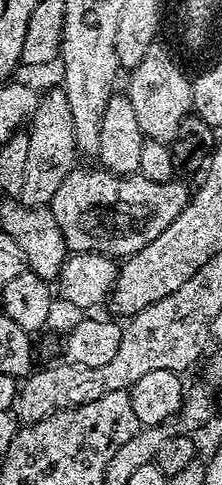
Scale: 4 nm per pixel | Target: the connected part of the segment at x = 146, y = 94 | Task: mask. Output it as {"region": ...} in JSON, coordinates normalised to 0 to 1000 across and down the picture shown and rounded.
{"region":[[[685,103],[581,151],[586,184],[577,196],[595,227],[613,227],[613,252],[658,289],[698,289],[761,299],[797,272],[815,247],[860,237],[856,177],[820,165],[784,134],[752,122],[757,105]]]}

